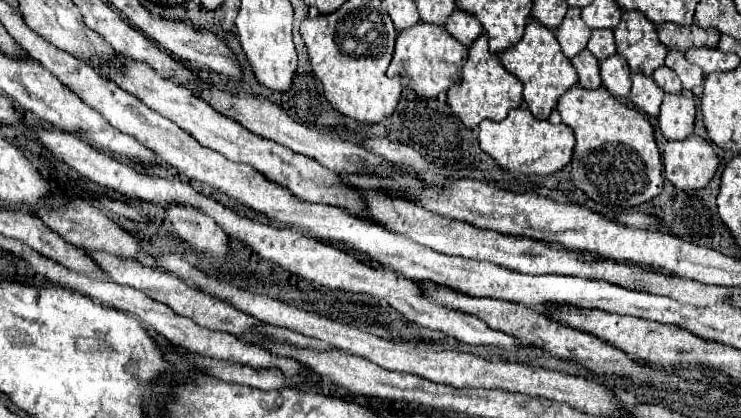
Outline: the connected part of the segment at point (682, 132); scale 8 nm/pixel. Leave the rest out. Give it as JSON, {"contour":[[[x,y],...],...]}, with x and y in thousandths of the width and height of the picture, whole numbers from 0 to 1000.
{"contour":[[[918,220],[915,230],[910,225],[896,230],[888,292],[899,335],[928,330],[937,306],[937,282],[939,282],[939,244],[934,230],[926,230],[923,220]]]}

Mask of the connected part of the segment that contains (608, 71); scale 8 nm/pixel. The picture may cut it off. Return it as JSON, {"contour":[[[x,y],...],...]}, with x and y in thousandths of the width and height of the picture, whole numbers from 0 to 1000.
{"contour":[[[829,129],[810,148],[810,182],[812,201],[823,215],[823,225],[842,234],[850,220],[850,163],[845,163],[845,148],[839,134]]]}

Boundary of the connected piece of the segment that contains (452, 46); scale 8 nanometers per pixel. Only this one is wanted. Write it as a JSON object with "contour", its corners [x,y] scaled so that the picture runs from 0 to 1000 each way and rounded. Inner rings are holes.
{"contour":[[[570,48],[559,57],[559,67],[548,67],[548,77],[537,77],[532,139],[524,158],[526,177],[537,177],[548,187],[551,206],[572,234],[588,234],[596,215],[605,215],[610,201],[621,191],[623,158],[632,144],[632,115],[623,115],[618,96],[613,96],[602,67],[591,67],[591,57],[572,57]]]}

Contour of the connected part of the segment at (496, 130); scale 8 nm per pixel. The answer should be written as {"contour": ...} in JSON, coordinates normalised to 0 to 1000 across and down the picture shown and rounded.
{"contour":[[[694,258],[677,292],[653,287],[645,301],[648,354],[661,368],[677,402],[686,402],[691,421],[702,416],[748,416],[758,407],[772,373],[775,354],[775,316],[764,297],[745,297],[742,287],[726,287],[713,268],[713,258]]]}

